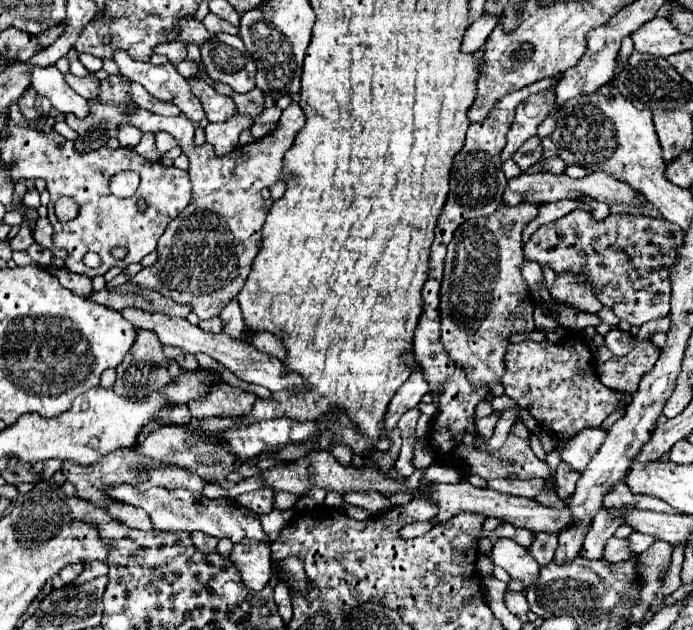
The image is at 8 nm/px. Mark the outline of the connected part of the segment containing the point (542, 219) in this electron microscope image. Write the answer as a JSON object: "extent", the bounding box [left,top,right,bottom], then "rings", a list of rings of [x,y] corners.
{"extent":[523,200,592,244],"rings":[[[559,200],[559,202],[545,202],[545,204],[541,204],[541,206],[539,206],[539,216],[537,216],[533,222],[529,222],[529,224],[525,226],[525,230],[523,230],[523,242],[527,244],[529,238],[531,238],[531,234],[533,234],[541,224],[551,222],[551,220],[557,220],[557,218],[569,214],[571,210],[579,210],[579,208],[583,208],[583,210],[592,213],[591,207],[583,204],[583,202],[577,202],[577,200]]]}

